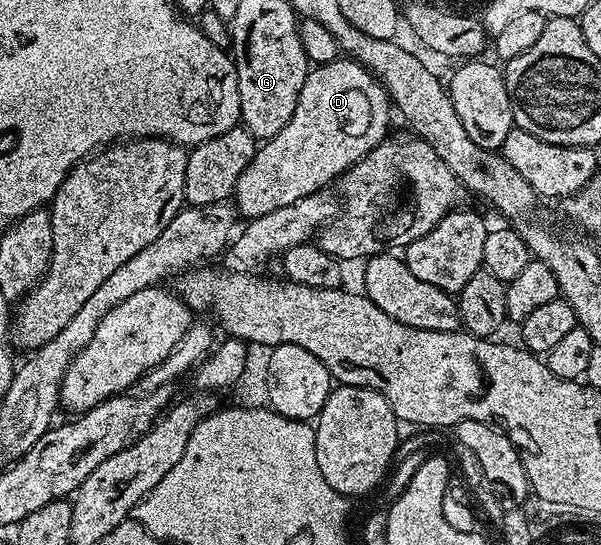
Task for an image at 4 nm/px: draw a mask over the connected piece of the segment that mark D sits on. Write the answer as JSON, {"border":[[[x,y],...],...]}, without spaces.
{"border":[[[337,59],[309,68],[306,83],[302,83],[302,91],[298,95],[298,107],[294,107],[294,115],[290,115],[290,123],[286,123],[278,135],[267,138],[257,148],[254,159],[250,159],[242,175],[238,175],[234,194],[237,214],[244,219],[270,215],[270,211],[278,211],[278,207],[290,207],[298,203],[298,199],[306,199],[306,195],[331,186],[341,174],[358,163],[358,159],[365,157],[389,136],[388,109],[390,113],[388,92],[371,71],[363,69],[358,62]]]}

